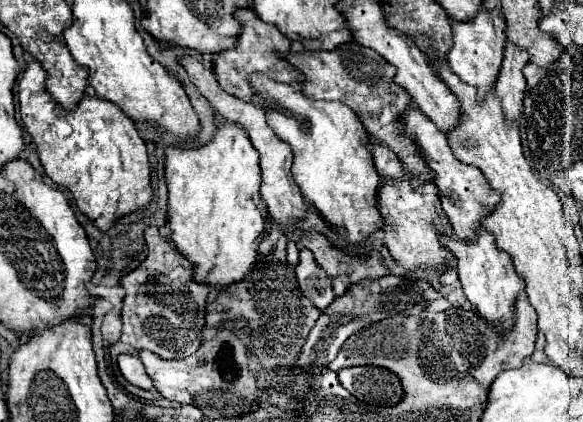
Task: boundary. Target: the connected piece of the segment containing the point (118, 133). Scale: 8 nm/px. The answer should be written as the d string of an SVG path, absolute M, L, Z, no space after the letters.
M30 61L28 69L24 71L20 83L18 83L18 101L20 101L20 115L26 131L32 135L40 161L44 165L46 175L66 187L78 205L78 209L100 229L108 231L118 219L144 209L152 201L152 183L150 183L150 161L148 151L142 141L142 137L136 131L136 125L114 105L108 101L102 101L98 97L88 97L78 103L74 111L66 111L62 105L58 105L52 95L46 91L46 71L40 67L40 63Z

